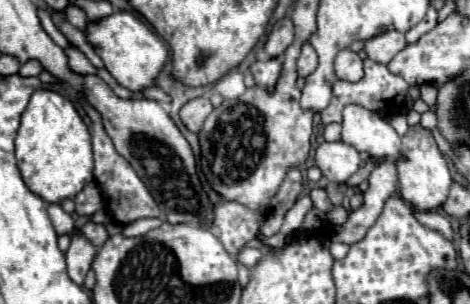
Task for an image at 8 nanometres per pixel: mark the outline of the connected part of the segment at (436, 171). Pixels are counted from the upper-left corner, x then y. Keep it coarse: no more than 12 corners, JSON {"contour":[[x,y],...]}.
{"contour":[[408,132],[396,160],[400,196],[442,206],[452,176],[432,134]]}

